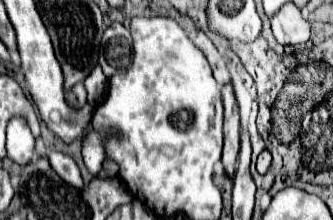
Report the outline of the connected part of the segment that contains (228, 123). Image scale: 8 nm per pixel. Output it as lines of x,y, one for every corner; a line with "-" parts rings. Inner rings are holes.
223,86
223,168
229,178
233,178
237,168
237,154
239,154
239,106
231,86

